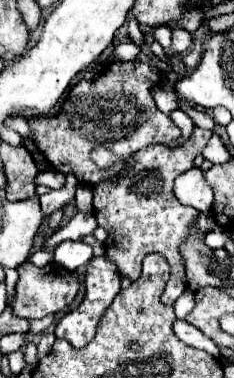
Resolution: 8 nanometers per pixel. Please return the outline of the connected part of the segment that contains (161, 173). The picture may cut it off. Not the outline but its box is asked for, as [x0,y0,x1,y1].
[94,127,212,305]

